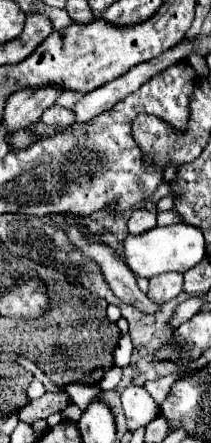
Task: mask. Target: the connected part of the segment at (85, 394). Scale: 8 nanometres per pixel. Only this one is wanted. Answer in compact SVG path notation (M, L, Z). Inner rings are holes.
M68 384L66 386L66 392L68 396L72 398L74 404L78 404L82 410L88 408L88 404L92 402L92 398L100 392L100 388L90 388L90 386L84 386L84 384Z

